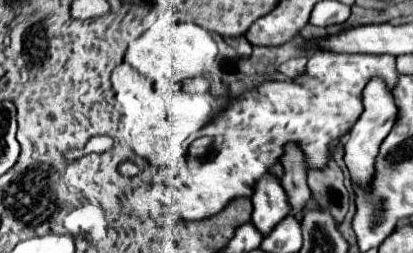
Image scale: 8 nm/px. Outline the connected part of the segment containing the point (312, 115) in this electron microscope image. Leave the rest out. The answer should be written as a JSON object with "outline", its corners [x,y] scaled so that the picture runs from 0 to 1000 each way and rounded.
{"outline":[[[775,202],[746,233],[741,289],[726,296],[712,320],[649,320],[615,360],[591,368],[586,383],[567,391],[557,423],[523,462],[504,502],[489,510],[489,534],[513,534],[513,581],[518,581],[518,628],[508,636],[470,636],[465,668],[450,660],[441,668],[441,731],[412,739],[397,755],[397,739],[329,739],[320,755],[295,763],[295,826],[315,858],[378,858],[378,850],[421,850],[441,858],[450,874],[460,866],[494,866],[518,842],[528,842],[557,787],[571,779],[605,779],[615,723],[630,708],[634,684],[644,684],[678,621],[688,597],[688,573],[702,557],[722,557],[722,573],[736,589],[746,613],[751,660],[789,652],[794,636],[794,597],[799,573],[823,549],[838,518],[852,510],[872,455],[872,375],[896,304],[925,304],[944,344],[959,328],[959,265],[954,265],[954,225],[949,217],[891,217],[891,209],[804,209],[804,202]]]}

